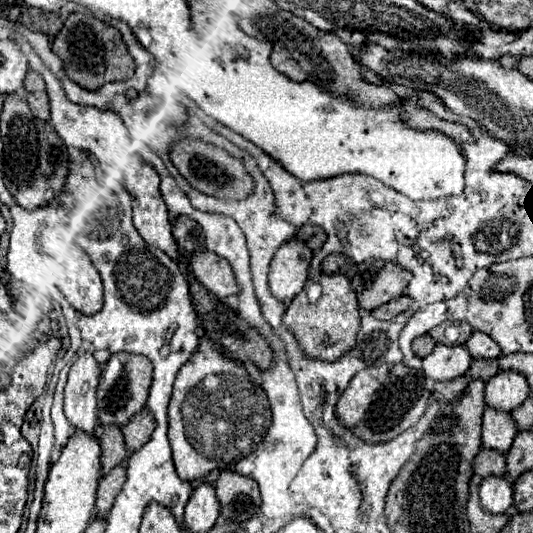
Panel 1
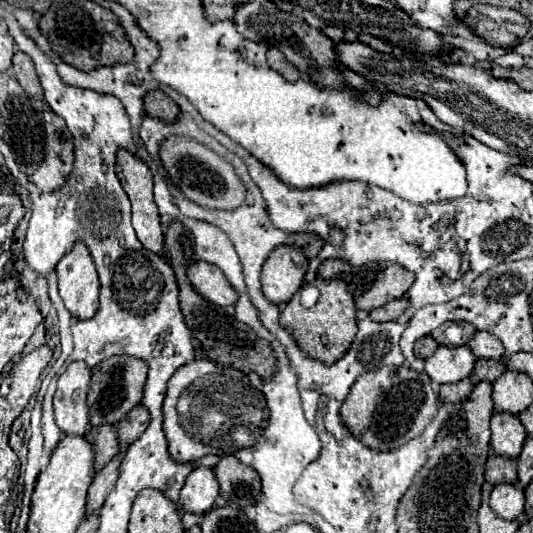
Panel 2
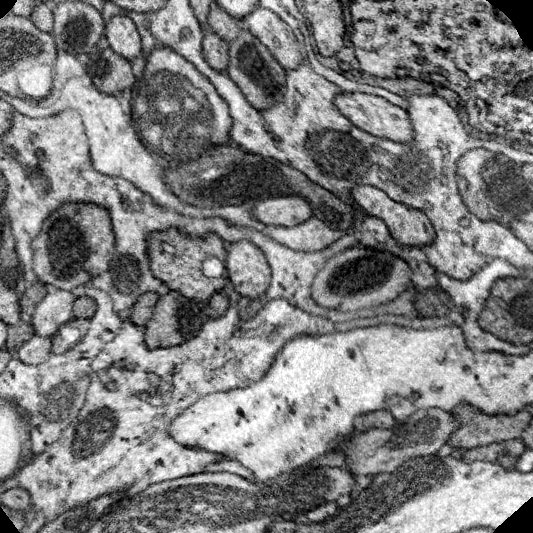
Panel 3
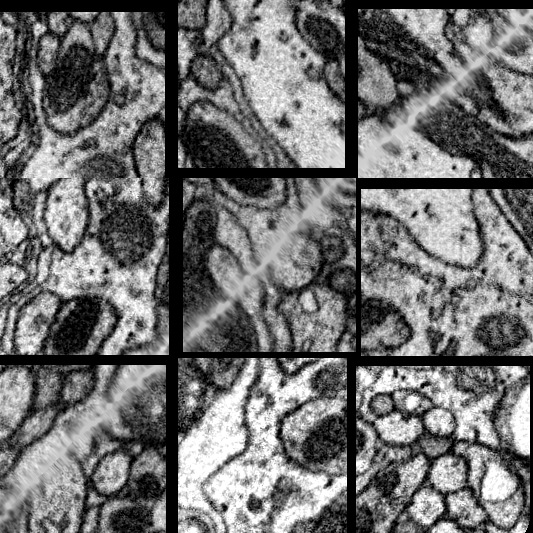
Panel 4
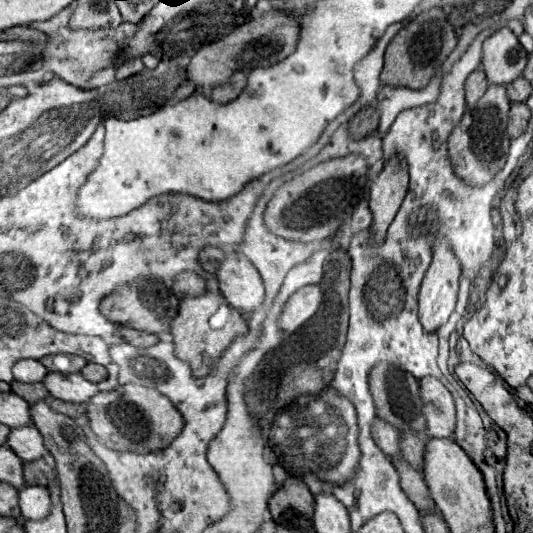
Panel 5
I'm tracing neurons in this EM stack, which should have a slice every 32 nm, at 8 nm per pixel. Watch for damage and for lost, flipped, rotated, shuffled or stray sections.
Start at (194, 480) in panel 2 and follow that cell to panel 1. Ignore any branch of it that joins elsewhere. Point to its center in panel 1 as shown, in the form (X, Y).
(203, 509)

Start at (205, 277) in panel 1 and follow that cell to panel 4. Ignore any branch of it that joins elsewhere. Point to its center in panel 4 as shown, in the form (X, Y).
(225, 270)

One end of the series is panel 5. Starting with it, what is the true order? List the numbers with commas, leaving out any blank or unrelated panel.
5, 4, 3, 2, 1

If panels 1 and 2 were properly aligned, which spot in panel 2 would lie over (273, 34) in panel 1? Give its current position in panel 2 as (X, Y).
(270, 34)

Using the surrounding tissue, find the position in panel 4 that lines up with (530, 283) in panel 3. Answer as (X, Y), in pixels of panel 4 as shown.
(143, 17)

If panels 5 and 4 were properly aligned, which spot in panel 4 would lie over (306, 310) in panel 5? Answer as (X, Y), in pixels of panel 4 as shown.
(221, 276)

